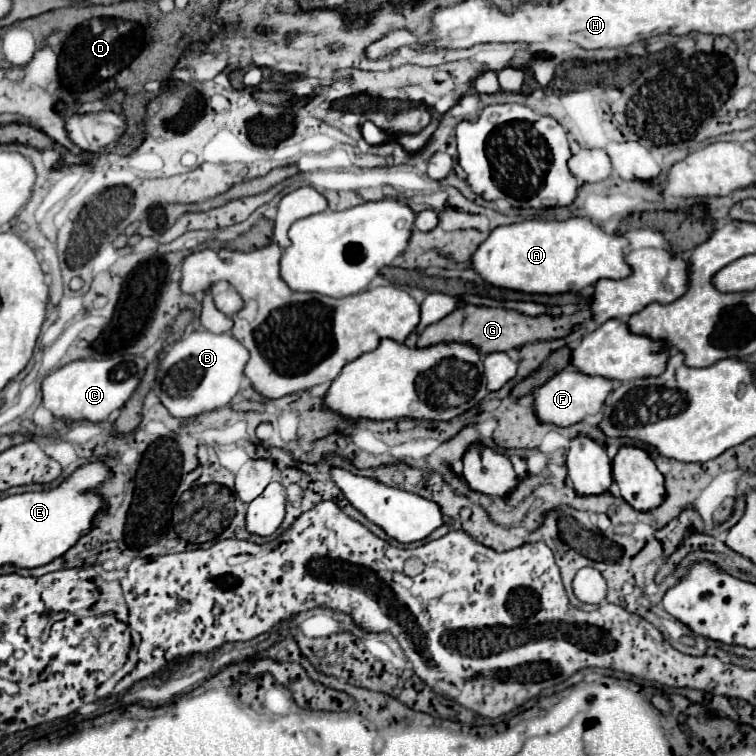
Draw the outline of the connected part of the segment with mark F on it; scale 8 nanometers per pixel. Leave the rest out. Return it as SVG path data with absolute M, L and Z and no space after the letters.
M568 366L562 372L558 372L554 378L550 378L544 386L538 388L538 398L534 402L536 416L540 422L550 422L556 426L576 424L576 422L584 420L584 416L598 414L602 410L606 398L610 396L610 390L614 390L612 380L600 378L600 376L588 376L588 374L582 374L580 370L576 370L574 366Z

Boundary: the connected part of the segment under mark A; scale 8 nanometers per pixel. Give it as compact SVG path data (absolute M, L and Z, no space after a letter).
M572 216L562 222L526 220L510 226L498 226L474 252L472 270L498 288L528 294L580 292L584 286L596 284L602 278L628 278L632 274L624 254L628 244L628 238L608 234L580 216Z

